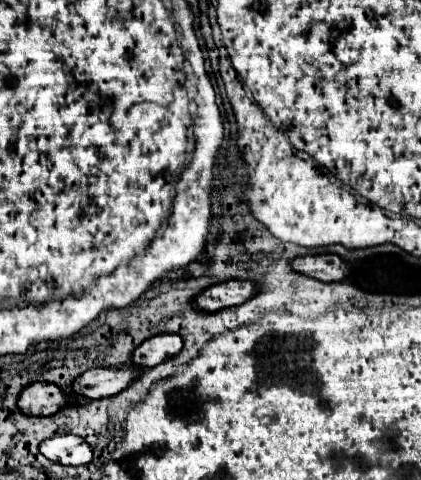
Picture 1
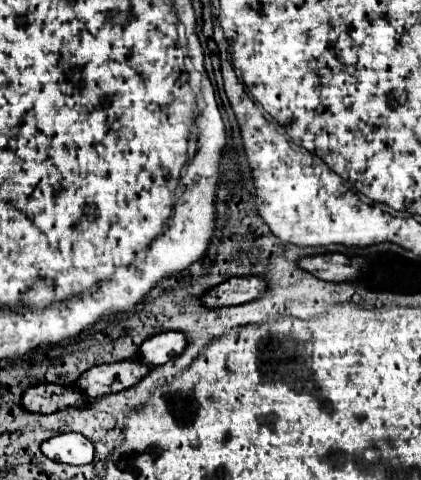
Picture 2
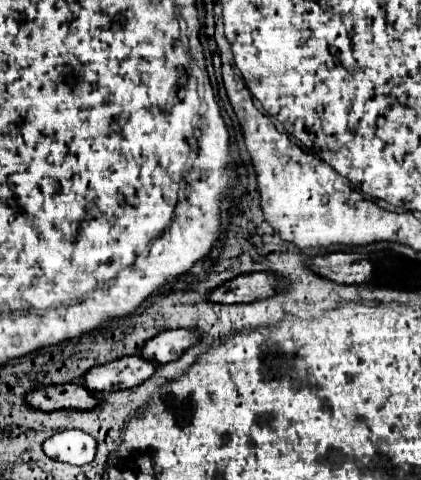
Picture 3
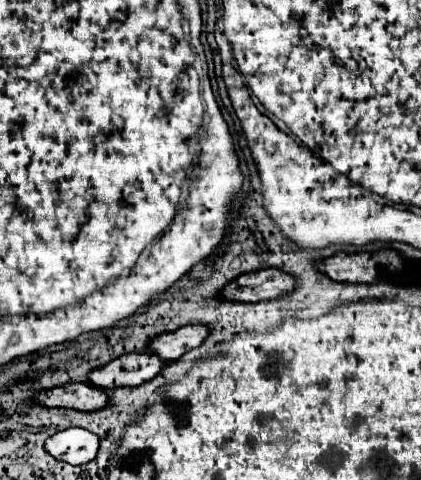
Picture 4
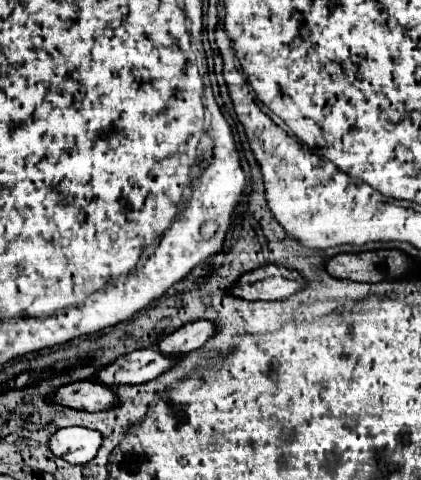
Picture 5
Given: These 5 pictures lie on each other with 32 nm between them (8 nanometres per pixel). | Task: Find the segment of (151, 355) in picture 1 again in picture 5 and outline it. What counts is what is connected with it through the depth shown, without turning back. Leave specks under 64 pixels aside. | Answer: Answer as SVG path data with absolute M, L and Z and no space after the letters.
M198 320L192 324L186 324L178 328L172 334L166 334L158 340L158 350L164 356L182 356L186 352L192 352L196 348L202 348L210 336L214 336L216 328L208 320Z

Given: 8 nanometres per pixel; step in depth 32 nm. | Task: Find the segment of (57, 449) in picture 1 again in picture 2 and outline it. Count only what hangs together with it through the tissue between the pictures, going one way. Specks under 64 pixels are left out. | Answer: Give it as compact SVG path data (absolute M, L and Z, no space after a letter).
M66 432L58 434L40 446L42 454L48 456L54 462L64 462L64 464L90 464L94 458L94 448L92 442L76 432Z

